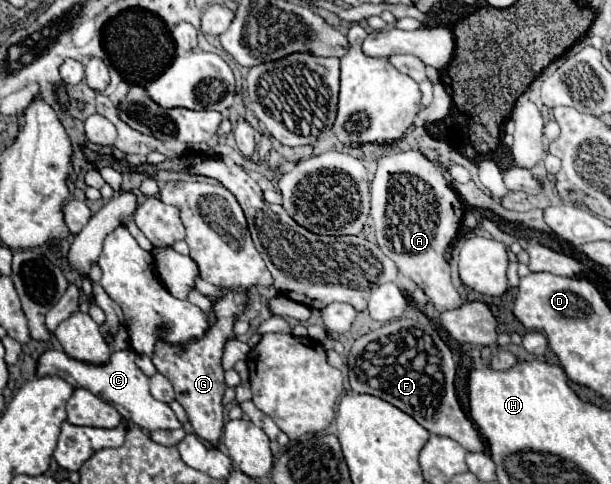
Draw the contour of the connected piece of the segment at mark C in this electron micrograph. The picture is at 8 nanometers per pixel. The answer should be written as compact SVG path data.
M48 349L38 359L36 375L40 375L40 377L42 375L60 375L72 387L84 387L84 389L92 391L96 397L100 397L106 403L114 405L122 417L130 419L132 423L136 423L144 431L180 429L182 423L176 419L174 411L166 403L156 401L152 397L152 393L150 393L150 379L136 367L134 357L136 357L136 353L132 349L122 349L122 351L112 351L112 355L110 355L110 359L106 363L92 365L92 363L84 363L84 361L72 359L64 351Z

